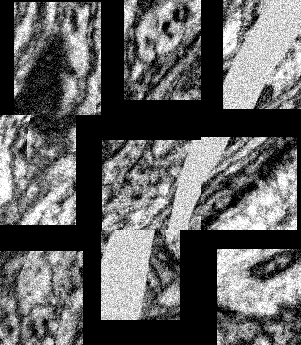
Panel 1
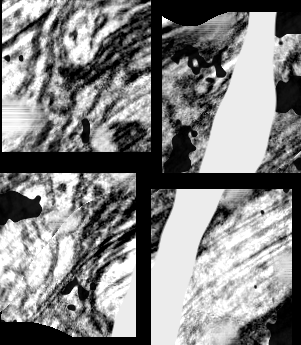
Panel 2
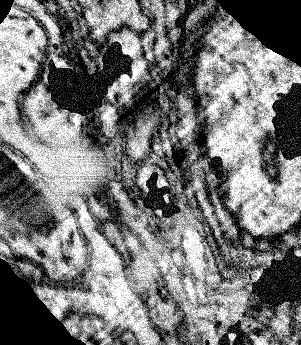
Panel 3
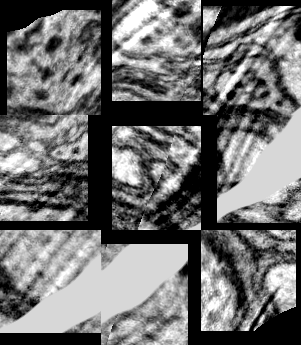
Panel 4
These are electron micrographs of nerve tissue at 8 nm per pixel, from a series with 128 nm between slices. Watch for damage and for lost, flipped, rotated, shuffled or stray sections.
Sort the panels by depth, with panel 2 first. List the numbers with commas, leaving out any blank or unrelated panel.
2, 4, 3, 1

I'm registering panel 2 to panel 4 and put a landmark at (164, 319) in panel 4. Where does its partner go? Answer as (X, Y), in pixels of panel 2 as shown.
(279, 228)

